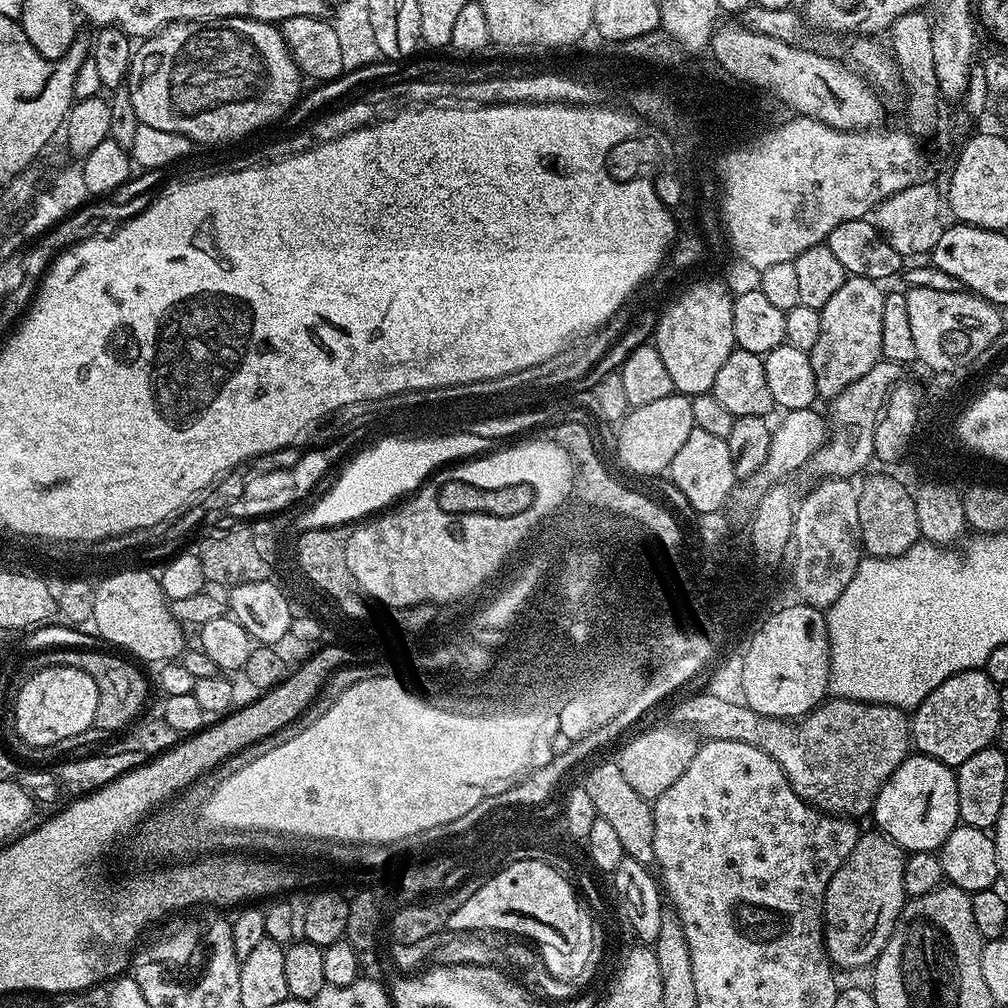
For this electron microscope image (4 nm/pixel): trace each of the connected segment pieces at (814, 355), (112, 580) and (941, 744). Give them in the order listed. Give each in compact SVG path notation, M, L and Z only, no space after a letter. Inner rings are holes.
M847 277L819 309L820 334L809 350L812 373L819 397L830 400L881 359L881 314L885 291L877 281Z
M116 572L113 576L106 577L100 585L97 583L92 593L91 623L96 624L97 634L106 643L113 644L113 646L108 646L135 658L137 661L172 662L183 656L186 651L185 629L172 616L169 601L165 600L164 591L160 589L160 581L153 573L151 576L148 572Z
M982 670L959 672L946 678L946 682L942 682L942 686L933 690L911 713L911 743L915 751L919 755L929 756L943 764L959 766L962 762L966 762L966 758L970 758L970 754L978 754L978 750L989 747L995 741L992 739L995 738L996 731L1002 723L998 706L999 693L999 687Z

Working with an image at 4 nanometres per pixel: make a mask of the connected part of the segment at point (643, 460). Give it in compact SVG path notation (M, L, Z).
M673 394L657 398L655 402L635 405L618 424L620 437L616 444L620 447L620 460L630 471L637 472L640 476L667 473L674 454L682 450L686 438L690 438L695 427L691 399L683 394Z

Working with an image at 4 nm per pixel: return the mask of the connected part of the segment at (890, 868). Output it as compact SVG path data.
M871 831L857 839L850 858L830 878L824 891L822 935L828 959L837 969L867 969L892 936L892 927L906 903L902 886L906 853L887 836Z

